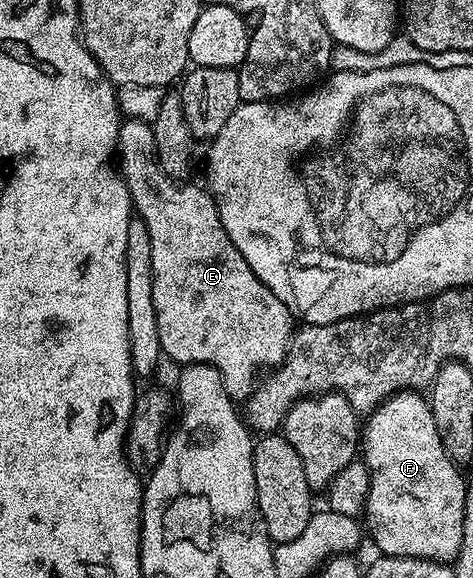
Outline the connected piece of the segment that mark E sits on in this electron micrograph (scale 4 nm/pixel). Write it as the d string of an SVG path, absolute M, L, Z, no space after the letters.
M127 118L120 121L115 149L118 151L117 169L123 175L123 182L131 194L131 205L134 213L142 218L145 228L149 228L149 248L153 256L153 308L157 316L157 332L161 340L163 354L166 357L171 357L173 361L179 362L178 365L180 367L185 367L189 364L209 364L213 368L217 368L217 372L221 372L221 380L225 384L227 395L232 400L246 400L257 385L257 379L260 377L259 369L262 366L271 366L267 368L278 367L284 356L287 355L287 346L291 342L293 333L293 325L291 326L293 315L291 310L285 308L285 304L281 304L281 300L277 300L277 296L273 296L273 292L269 292L267 285L255 275L253 268L249 268L249 264L245 264L245 256L241 256L241 252L237 252L237 244L233 244L233 240L229 240L229 232L225 232L225 228L221 224L219 209L210 193L202 185L199 185L200 187L187 186L191 184L169 177L159 167L158 162L155 161L155 141L153 140L153 128L150 122L143 122L135 118Z

